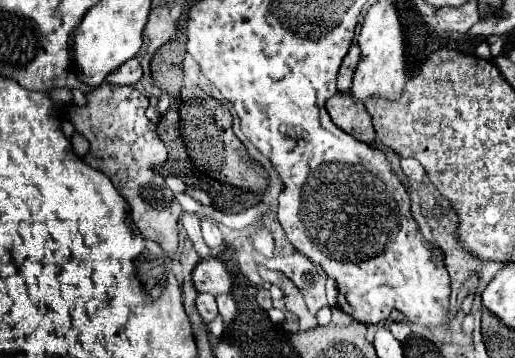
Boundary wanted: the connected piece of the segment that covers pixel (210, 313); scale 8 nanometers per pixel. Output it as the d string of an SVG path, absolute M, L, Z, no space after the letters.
M198 294L198 298L196 298L196 308L198 308L204 324L210 324L210 322L216 318L216 314L218 314L216 300L214 300L212 294Z

